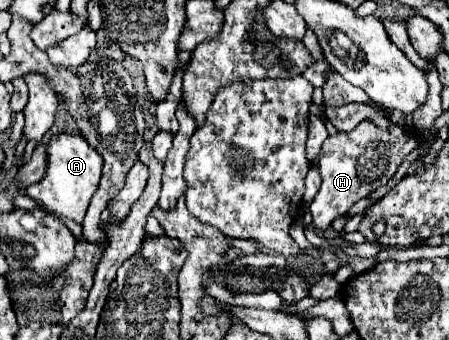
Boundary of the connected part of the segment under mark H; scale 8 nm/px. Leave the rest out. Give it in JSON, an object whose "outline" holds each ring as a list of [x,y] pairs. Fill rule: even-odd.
{"outline":[[[361,121],[349,133],[329,135],[321,145],[319,155],[319,173],[321,173],[321,189],[309,205],[313,213],[313,227],[325,231],[331,227],[335,217],[341,217],[349,211],[349,207],[379,187],[383,187],[399,169],[403,159],[419,147],[419,139],[415,139],[415,131],[403,129],[399,125],[391,125],[389,129],[379,129],[373,121]]]}

